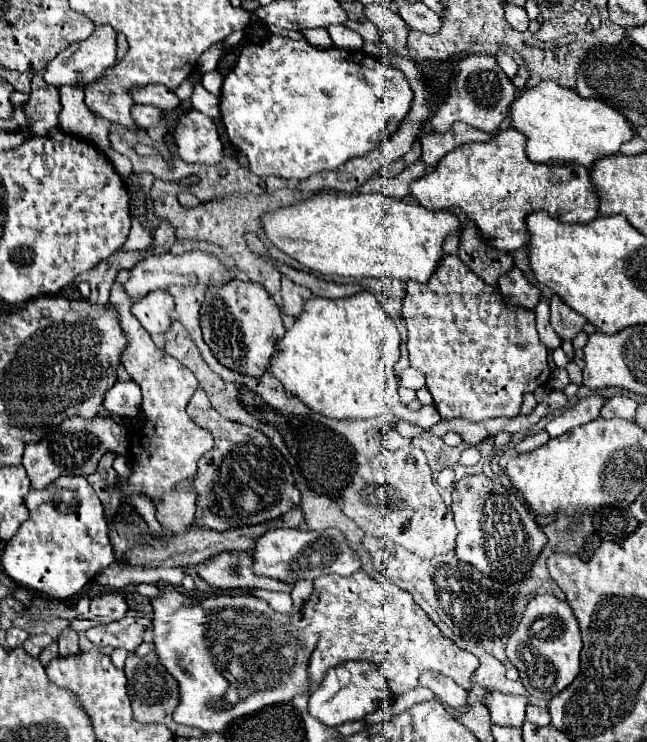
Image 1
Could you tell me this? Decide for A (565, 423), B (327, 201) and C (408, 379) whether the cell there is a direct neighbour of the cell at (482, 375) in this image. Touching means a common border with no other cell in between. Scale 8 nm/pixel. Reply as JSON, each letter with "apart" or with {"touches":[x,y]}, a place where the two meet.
{"A":"apart","B":{"touches":[431,276]},"C":{"touches":[422,372]}}

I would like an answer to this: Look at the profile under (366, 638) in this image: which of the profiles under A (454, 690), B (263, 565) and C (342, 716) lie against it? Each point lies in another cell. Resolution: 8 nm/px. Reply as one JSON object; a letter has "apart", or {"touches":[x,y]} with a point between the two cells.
{"A":{"touches":[445,675]},"B":{"touches":[337,573]},"C":{"touches":[362,660]}}

